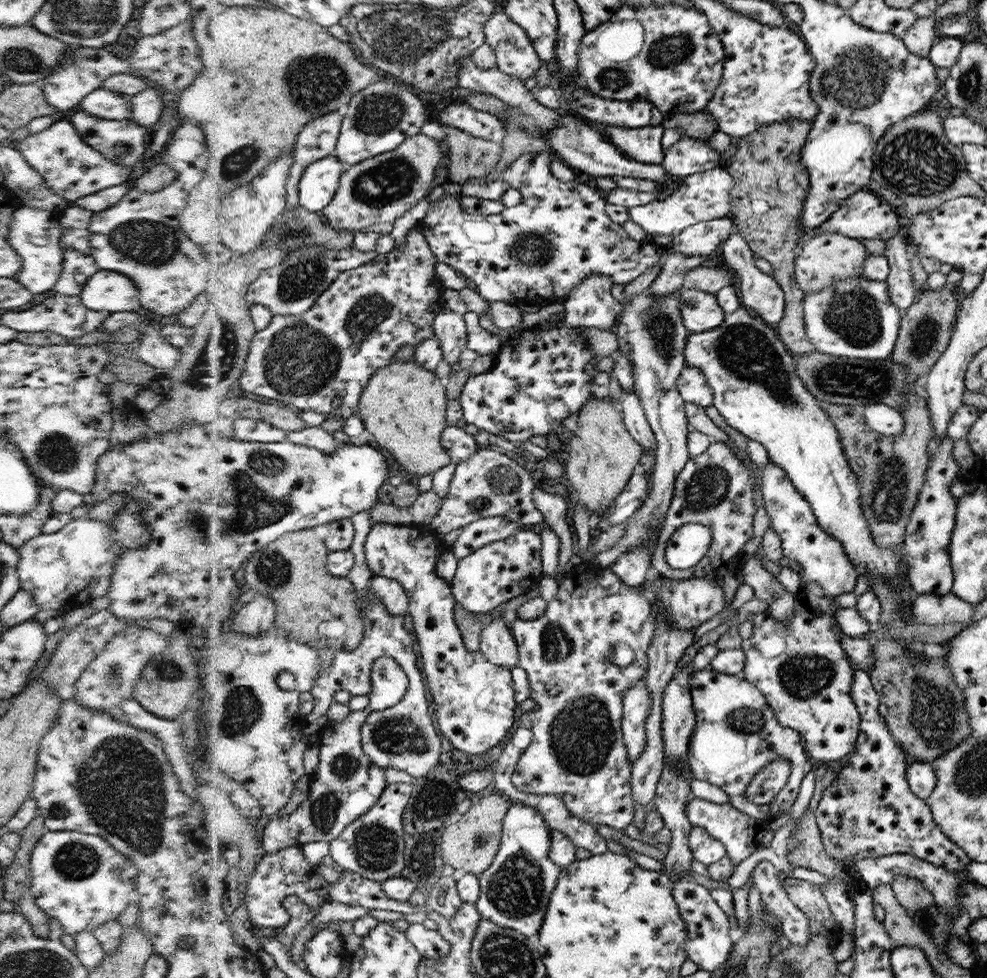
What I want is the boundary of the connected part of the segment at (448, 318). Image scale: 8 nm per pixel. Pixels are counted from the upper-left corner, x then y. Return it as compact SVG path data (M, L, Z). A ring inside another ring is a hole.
M445 307L437 318L436 327L437 336L440 337L445 352L445 360L453 365L459 361L459 356L466 347L467 324L464 315Z

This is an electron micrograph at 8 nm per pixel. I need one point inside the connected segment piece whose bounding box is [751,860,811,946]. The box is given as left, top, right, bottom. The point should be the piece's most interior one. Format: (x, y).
(795, 924)

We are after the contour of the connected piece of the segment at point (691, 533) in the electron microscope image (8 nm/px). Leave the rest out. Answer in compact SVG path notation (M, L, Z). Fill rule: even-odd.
M684 525L673 535L666 548L667 560L674 569L696 566L707 554L711 544L708 529L702 525Z

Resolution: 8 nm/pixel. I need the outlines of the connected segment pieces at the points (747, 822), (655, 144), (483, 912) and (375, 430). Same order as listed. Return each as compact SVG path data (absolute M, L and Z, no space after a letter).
M691 796L686 803L685 813L692 826L700 826L709 832L716 840L719 840L726 849L728 858L737 866L742 860L748 858L761 846L762 838L768 830L769 820L752 818L743 812L736 810L729 802L726 804L714 804Z
M588 121L592 128L600 130L609 141L635 162L660 165L664 159L661 138L665 128L660 124L656 127L628 129L618 126L602 125L596 121Z
M513 803L505 816L496 860L479 874L481 894L474 905L481 918L535 938L545 922L550 897L562 873L562 867L552 860L551 851L552 834L545 817L533 806Z
M396 358L378 371L369 382L369 388L363 394L360 414L366 421L367 430L373 434L378 446L386 449L397 464L410 475L413 480L421 476L433 475L455 460L450 451L443 445L443 434L449 424L449 390L442 378L426 367L423 367L415 358L412 361L398 361Z

